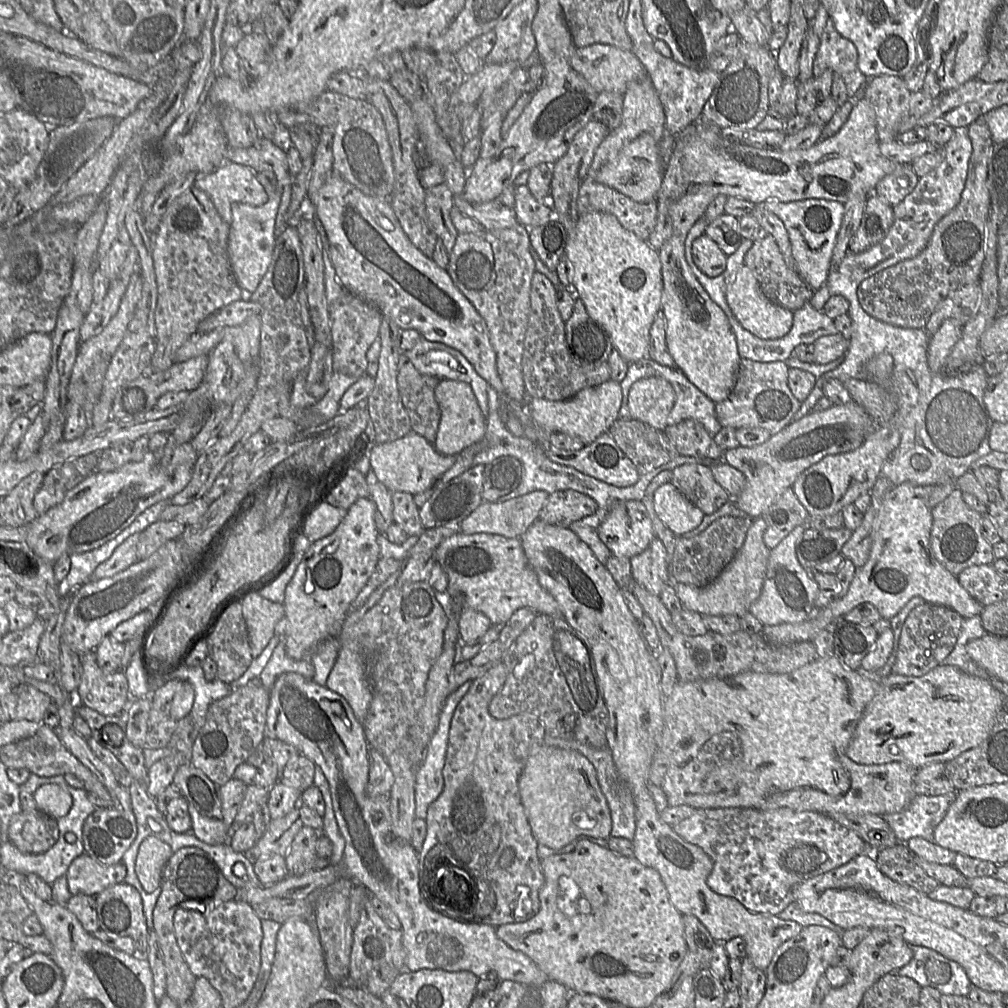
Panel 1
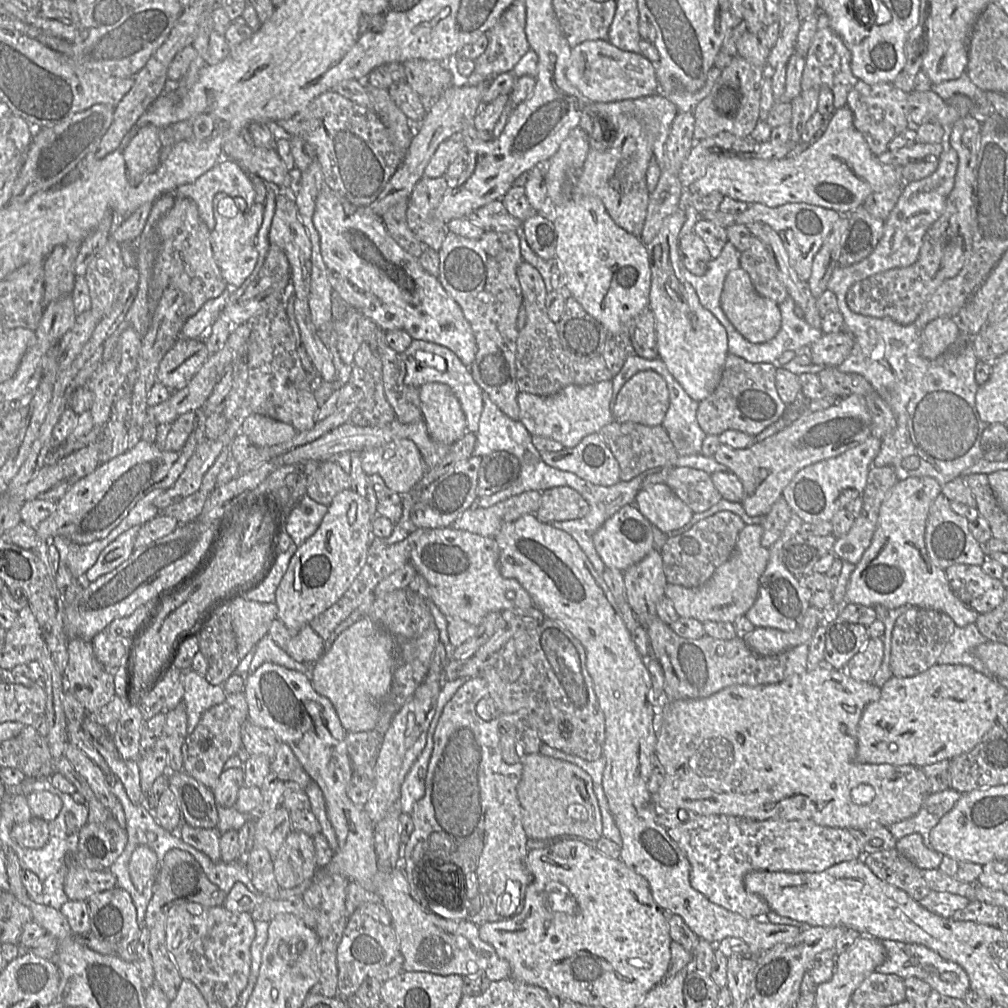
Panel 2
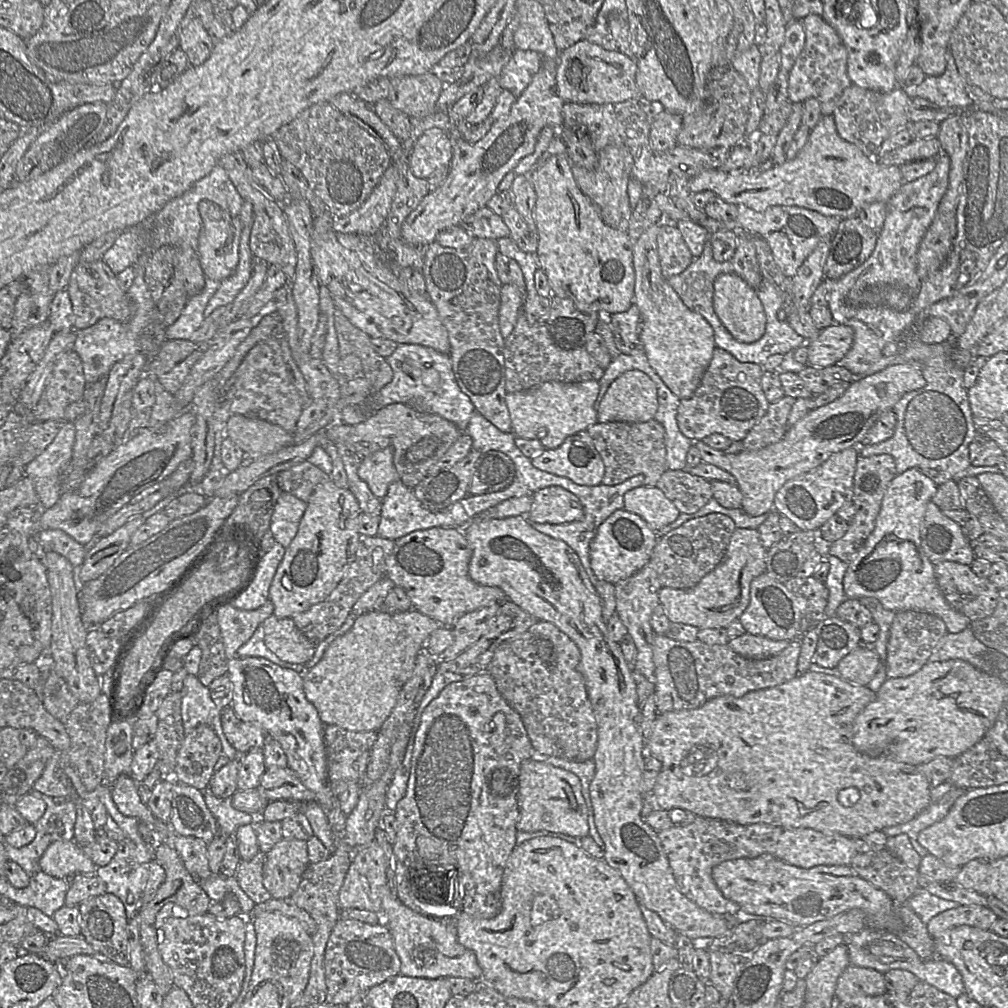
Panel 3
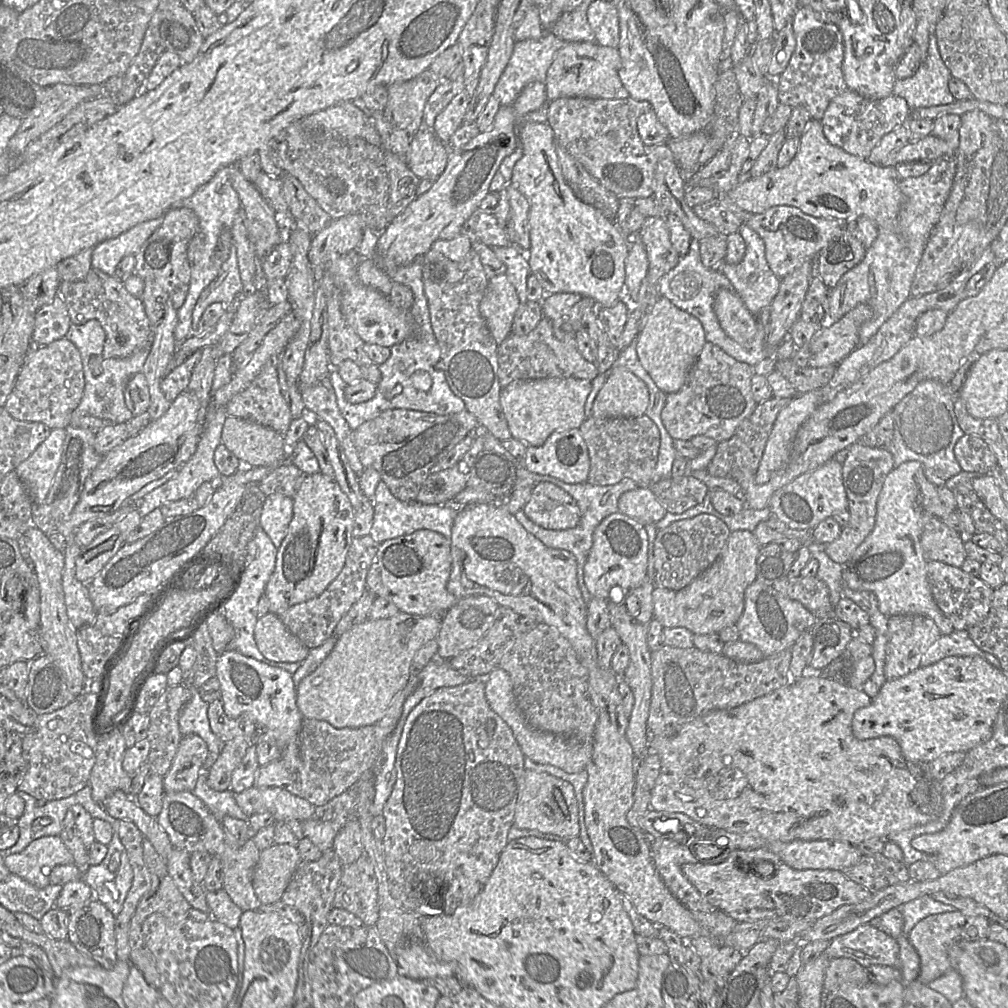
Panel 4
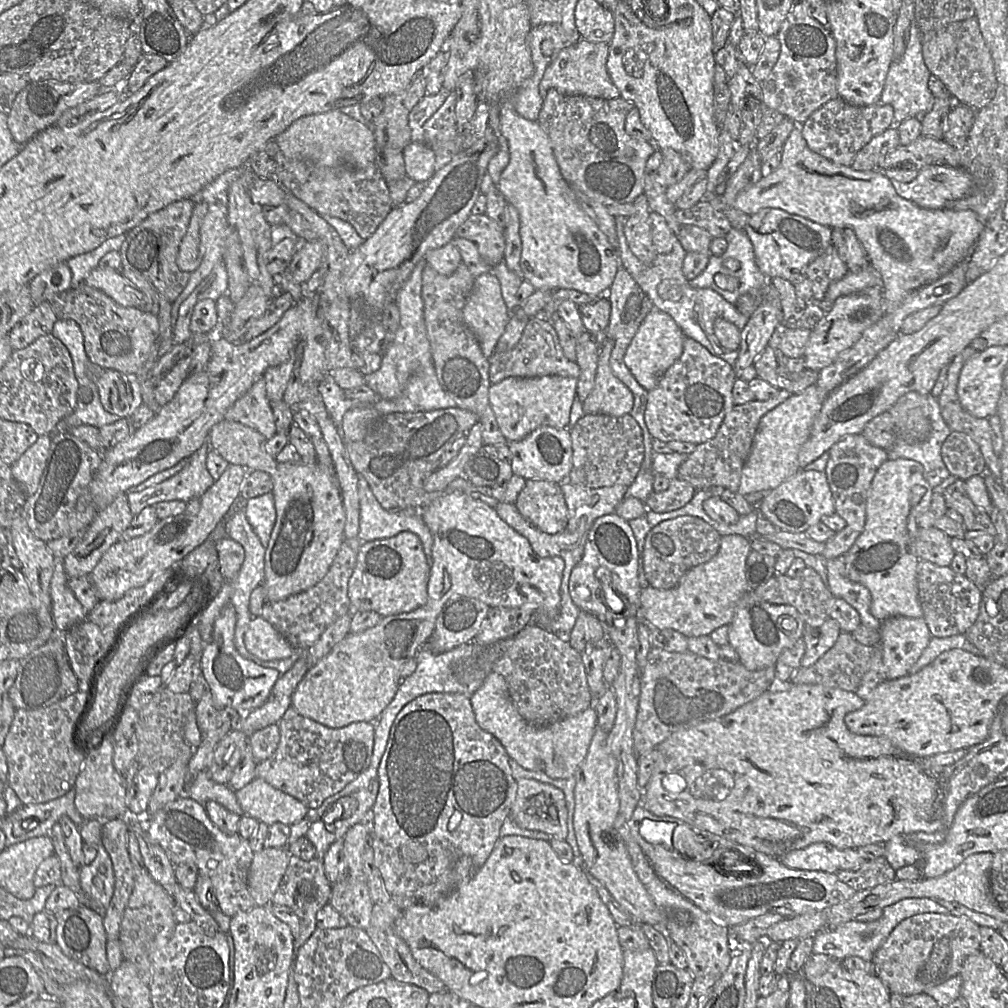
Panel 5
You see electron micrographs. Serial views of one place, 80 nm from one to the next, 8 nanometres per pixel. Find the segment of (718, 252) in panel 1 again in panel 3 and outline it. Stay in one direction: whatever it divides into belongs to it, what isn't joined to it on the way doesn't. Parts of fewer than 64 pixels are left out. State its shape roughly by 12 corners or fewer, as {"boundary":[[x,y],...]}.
{"boundary":[[676,226],[657,235],[665,278],[683,272],[695,258]]}

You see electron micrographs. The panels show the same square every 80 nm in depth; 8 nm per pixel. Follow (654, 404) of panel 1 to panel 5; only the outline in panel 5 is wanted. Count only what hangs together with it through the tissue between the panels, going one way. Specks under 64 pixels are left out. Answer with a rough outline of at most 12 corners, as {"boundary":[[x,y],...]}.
{"boundary":[[613,343],[600,347],[584,415],[630,415],[634,396],[609,367]]}

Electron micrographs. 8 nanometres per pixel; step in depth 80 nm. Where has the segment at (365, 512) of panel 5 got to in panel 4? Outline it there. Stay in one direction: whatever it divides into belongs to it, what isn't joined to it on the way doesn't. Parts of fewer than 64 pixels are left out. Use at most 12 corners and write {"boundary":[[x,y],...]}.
{"boundary":[[384,482],[369,536],[379,544],[417,530],[450,536],[458,505],[397,499]]}

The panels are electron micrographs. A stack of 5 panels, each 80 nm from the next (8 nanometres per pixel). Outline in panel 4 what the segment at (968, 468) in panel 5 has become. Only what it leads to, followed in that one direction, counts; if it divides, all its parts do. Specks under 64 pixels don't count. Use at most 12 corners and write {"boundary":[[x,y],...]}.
{"boundary":[[964,434],[954,447],[964,472],[983,475],[997,459],[980,437]]}

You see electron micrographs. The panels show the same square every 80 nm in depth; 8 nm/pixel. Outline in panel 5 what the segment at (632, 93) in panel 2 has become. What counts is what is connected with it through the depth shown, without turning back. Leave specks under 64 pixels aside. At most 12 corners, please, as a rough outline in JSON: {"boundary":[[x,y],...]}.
{"boundary":[[606,44],[562,49],[539,83],[549,90],[620,98],[606,67]]}

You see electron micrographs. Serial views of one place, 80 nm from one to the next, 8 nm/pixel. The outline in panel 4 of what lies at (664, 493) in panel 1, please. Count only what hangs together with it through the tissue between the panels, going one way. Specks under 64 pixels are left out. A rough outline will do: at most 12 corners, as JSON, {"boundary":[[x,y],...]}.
{"boundary":[[650,488],[618,500],[618,513],[654,525],[667,511]]}

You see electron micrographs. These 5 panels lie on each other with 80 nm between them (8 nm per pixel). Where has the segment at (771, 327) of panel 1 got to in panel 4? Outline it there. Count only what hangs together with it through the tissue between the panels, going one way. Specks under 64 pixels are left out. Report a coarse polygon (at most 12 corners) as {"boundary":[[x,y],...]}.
{"boundary":[[733,289],[716,292],[721,328],[737,343],[758,331],[756,316]]}

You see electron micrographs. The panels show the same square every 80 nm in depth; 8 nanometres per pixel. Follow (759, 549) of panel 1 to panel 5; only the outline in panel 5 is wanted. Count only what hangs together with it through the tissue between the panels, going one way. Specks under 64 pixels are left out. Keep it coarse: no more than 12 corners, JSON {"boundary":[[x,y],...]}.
{"boundary":[[751,539],[717,554],[676,587],[640,594],[636,618],[687,638],[730,625],[747,592]]}

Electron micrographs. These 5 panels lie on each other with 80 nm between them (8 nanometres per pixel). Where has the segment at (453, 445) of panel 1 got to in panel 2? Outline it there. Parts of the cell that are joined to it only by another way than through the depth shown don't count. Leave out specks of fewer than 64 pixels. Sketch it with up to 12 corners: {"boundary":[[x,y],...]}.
{"boundary":[[449,386],[418,391],[421,422],[436,442],[452,446],[468,432]]}

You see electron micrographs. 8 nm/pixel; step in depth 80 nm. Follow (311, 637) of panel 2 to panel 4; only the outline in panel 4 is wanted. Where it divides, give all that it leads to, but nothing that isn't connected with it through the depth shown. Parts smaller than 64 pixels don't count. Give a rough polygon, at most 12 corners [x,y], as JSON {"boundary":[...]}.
{"boundary":[[273,613],[254,639],[274,662],[302,663],[310,652]]}

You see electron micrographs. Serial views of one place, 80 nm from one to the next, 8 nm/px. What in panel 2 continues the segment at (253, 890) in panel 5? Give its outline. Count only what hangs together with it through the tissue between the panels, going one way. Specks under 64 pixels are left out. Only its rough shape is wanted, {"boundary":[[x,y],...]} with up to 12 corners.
{"boundary":[[292,831],[273,856],[282,889],[312,879],[313,837]]}

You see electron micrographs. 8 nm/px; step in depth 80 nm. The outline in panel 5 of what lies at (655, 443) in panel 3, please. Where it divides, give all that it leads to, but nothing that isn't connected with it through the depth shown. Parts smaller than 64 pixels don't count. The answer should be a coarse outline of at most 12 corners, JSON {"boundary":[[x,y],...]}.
{"boundary":[[630,415],[569,427],[568,483],[630,486],[645,459]]}

